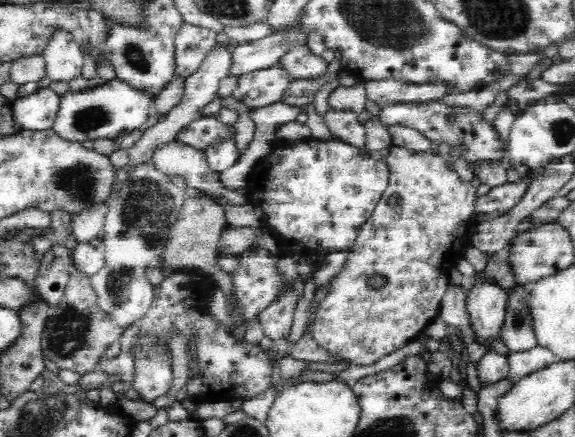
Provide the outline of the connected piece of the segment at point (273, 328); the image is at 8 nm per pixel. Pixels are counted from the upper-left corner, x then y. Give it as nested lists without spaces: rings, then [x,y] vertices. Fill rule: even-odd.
[[[293,290],[283,294],[277,302],[273,302],[269,308],[265,308],[259,316],[259,324],[263,329],[265,338],[277,341],[289,334],[292,327],[297,295]]]

